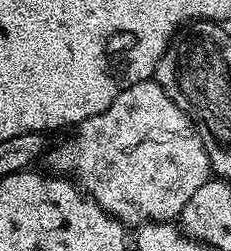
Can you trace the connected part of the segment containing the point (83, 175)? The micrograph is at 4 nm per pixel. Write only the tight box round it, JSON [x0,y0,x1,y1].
[45,78,212,226]

